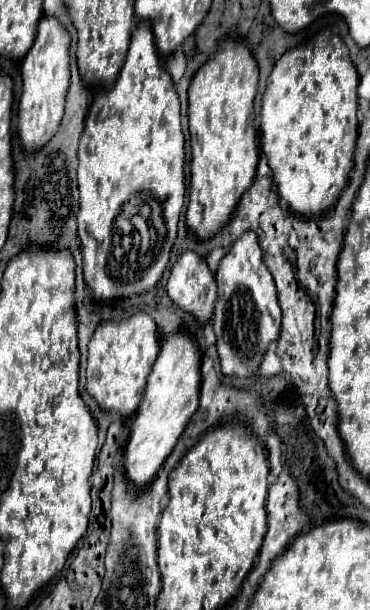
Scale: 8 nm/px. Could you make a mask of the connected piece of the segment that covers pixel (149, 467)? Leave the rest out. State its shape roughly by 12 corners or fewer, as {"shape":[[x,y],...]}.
{"shape":[[162,340],[124,446],[124,474],[148,486],[200,398],[200,352]]}

